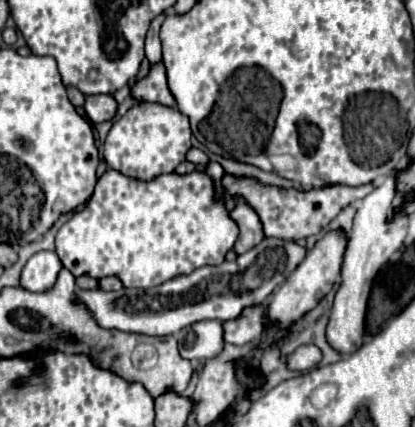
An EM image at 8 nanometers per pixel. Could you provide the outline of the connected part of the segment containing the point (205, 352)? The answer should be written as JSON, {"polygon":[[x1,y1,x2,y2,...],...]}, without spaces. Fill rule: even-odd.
{"polygon":[[198,321,180,339,180,343,186,343,186,345,178,345,182,357,200,359,200,361,212,359,224,347,222,323,220,321]]}

